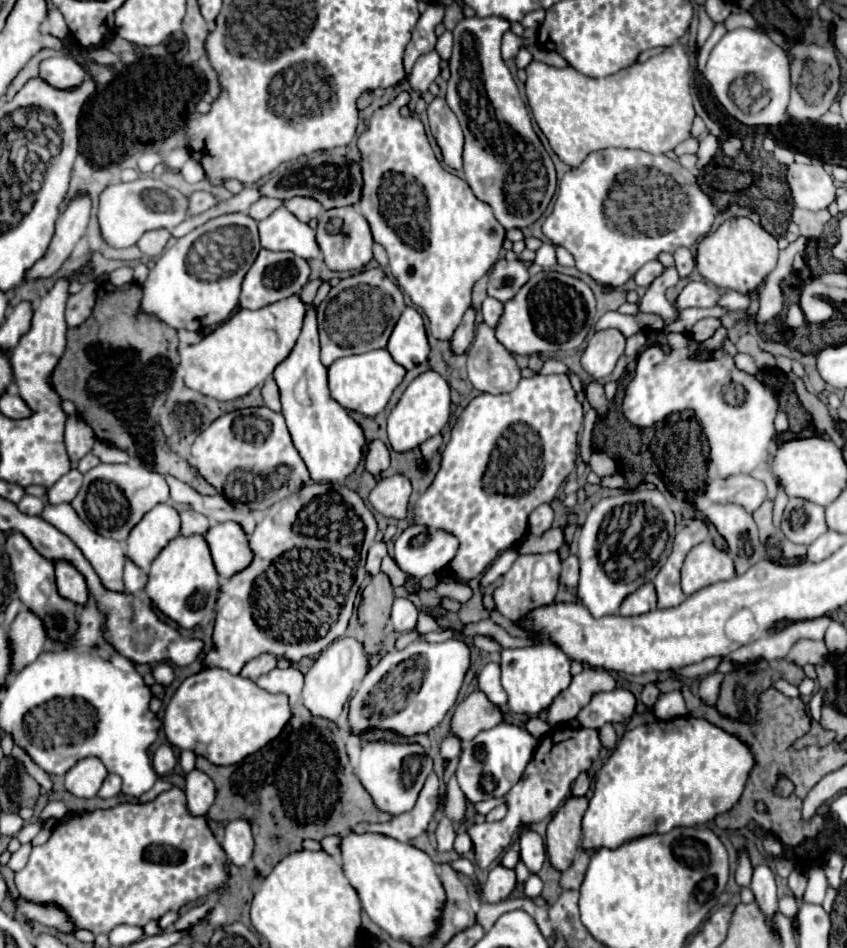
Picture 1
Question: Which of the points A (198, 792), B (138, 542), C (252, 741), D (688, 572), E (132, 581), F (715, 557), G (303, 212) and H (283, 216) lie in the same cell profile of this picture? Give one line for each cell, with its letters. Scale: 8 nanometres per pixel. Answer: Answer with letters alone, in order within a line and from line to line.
A
B
C
D F
E
G
H

